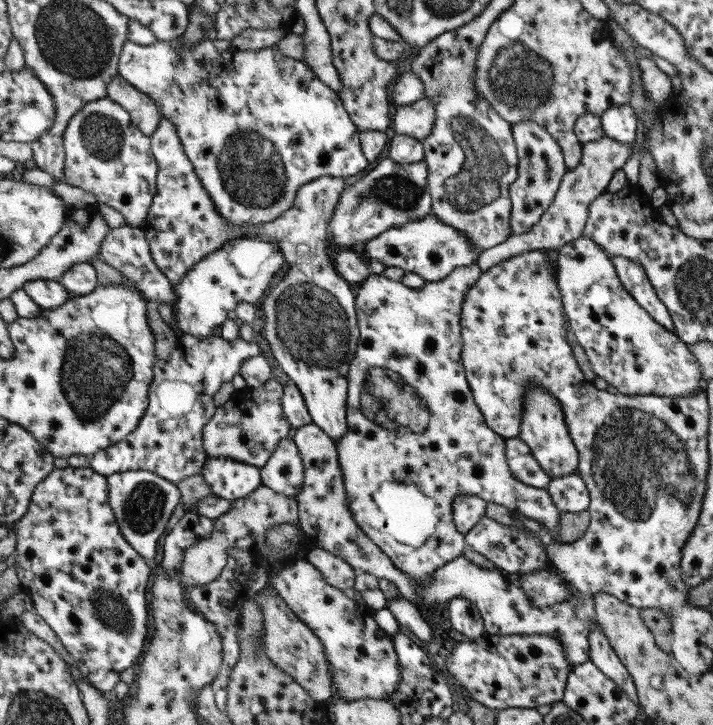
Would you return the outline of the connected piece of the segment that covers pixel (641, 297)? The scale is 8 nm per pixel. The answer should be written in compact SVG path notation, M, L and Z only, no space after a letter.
M613 256L612 262L624 287L636 297L637 302L649 312L657 324L665 328L665 331L675 333L670 314L654 293L653 283L645 271L645 266L623 256Z

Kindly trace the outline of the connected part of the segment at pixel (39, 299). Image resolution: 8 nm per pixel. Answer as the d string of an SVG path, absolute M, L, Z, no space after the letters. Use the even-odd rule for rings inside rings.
M42 279L25 284L25 292L42 308L53 309L67 304L72 294L59 281Z

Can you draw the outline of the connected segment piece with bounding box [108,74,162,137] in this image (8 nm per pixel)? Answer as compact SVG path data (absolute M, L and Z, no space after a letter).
M118 74L109 85L108 97L128 109L132 113L133 122L147 136L151 137L156 134L162 116L156 101L148 94L141 92L126 78Z

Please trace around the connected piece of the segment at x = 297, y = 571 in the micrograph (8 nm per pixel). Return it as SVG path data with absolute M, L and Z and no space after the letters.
M304 555L295 564L270 575L270 580L289 608L321 639L333 673L334 687L343 699L388 700L399 691L400 656L395 650L393 637L377 622L375 609L366 605L365 618L361 603L354 600L347 590L329 584L324 574Z

